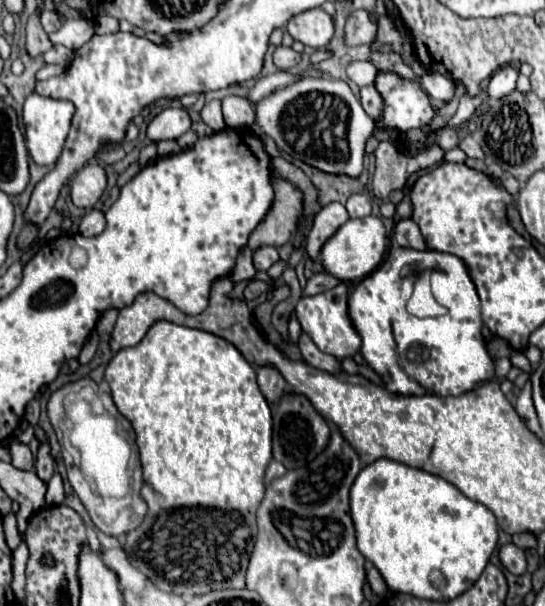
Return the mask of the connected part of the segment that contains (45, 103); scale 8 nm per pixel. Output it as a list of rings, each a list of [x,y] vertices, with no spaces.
[[[31,94],[25,100],[23,106],[23,124],[25,124],[25,146],[29,156],[33,158],[35,164],[39,166],[53,166],[61,154],[63,142],[67,138],[69,132],[69,124],[73,118],[73,104],[65,102],[65,100],[53,100],[53,98],[45,98],[39,94]]]

